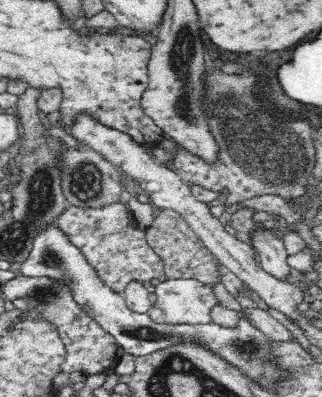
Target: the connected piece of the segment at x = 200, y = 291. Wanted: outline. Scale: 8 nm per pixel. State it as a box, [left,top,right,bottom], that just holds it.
[154,279,217,325]

